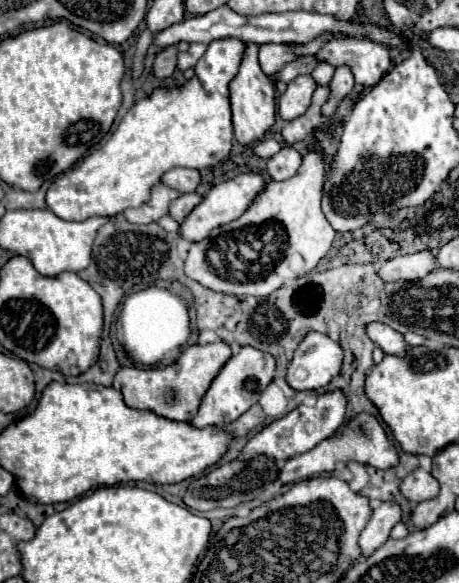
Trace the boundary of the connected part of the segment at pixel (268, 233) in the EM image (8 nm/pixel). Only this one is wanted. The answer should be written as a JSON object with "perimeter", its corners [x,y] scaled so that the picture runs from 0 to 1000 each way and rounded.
{"perimeter":[[[684,259],[658,273],[641,304],[610,314],[584,310],[514,379],[471,389],[444,413],[418,417],[401,448],[405,475],[462,499],[584,509],[619,482],[680,465],[710,441],[732,403],[697,358],[706,286],[702,262]]]}

